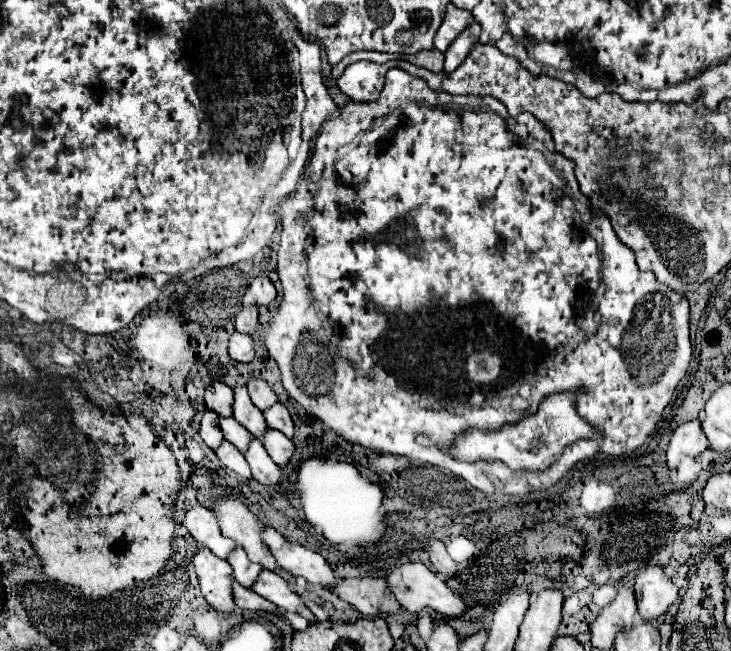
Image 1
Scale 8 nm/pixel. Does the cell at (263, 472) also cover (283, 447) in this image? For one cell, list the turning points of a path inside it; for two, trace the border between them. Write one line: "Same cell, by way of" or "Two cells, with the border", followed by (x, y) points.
Two cells, with the border (261, 440), (271, 459), (280, 468)

